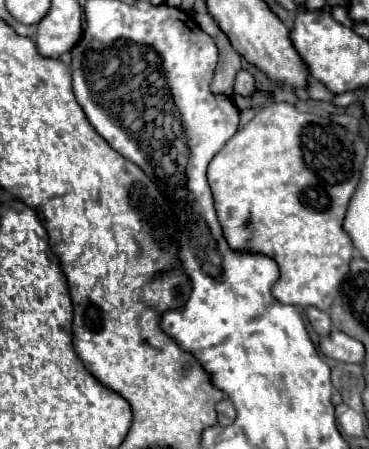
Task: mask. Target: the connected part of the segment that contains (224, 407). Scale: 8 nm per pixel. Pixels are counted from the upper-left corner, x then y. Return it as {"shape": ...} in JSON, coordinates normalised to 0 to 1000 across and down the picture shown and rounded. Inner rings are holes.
{"shape":[[[604,886],[593,900],[588,900],[588,931],[593,931],[593,944],[599,949],[621,949],[631,944],[637,935],[637,909],[631,909],[631,895],[621,886]]]}

